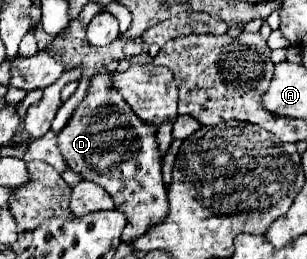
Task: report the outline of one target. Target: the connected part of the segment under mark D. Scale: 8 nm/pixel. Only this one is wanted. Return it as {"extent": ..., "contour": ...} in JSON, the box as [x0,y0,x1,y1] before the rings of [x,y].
{"extent":[57,72,167,242],"contour":[[[95,72],[93,74],[85,98],[81,100],[81,104],[69,118],[67,126],[59,132],[57,146],[59,146],[61,156],[65,158],[67,166],[73,172],[103,186],[111,194],[115,208],[127,216],[127,226],[121,232],[121,240],[129,242],[129,240],[141,236],[149,226],[157,224],[165,216],[167,188],[161,178],[161,150],[157,146],[157,136],[155,136],[157,128],[155,128],[155,124],[143,124],[143,120],[139,120],[139,116],[135,116],[135,112],[131,112],[131,108],[127,108],[127,102],[123,100],[123,96],[119,96],[119,92],[115,92],[115,88],[111,88],[111,76],[113,76],[113,72]]]}

